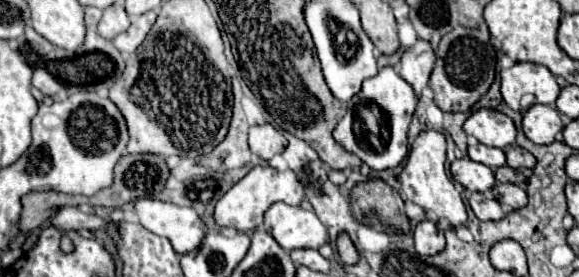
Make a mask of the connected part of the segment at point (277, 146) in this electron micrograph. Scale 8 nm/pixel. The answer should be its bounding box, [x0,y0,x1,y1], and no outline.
[249,123,287,161]

